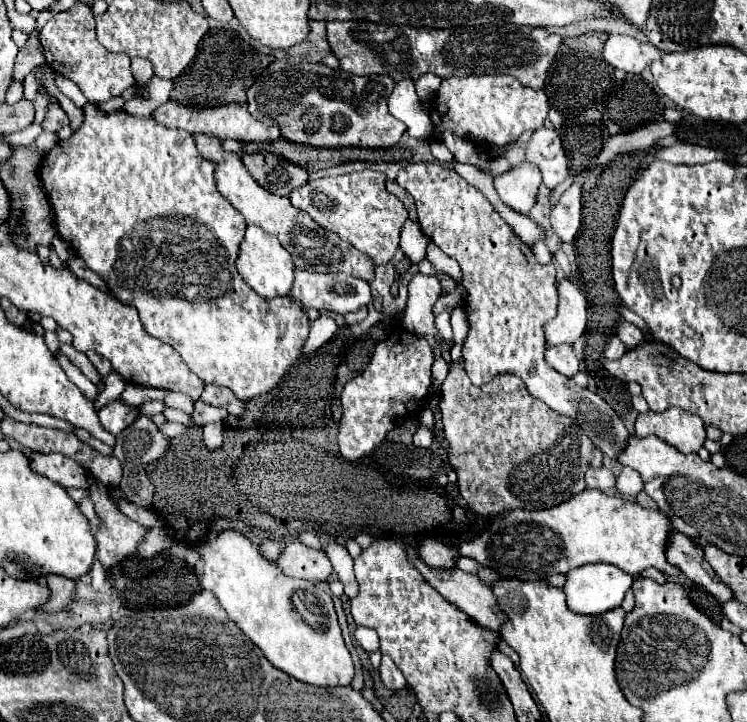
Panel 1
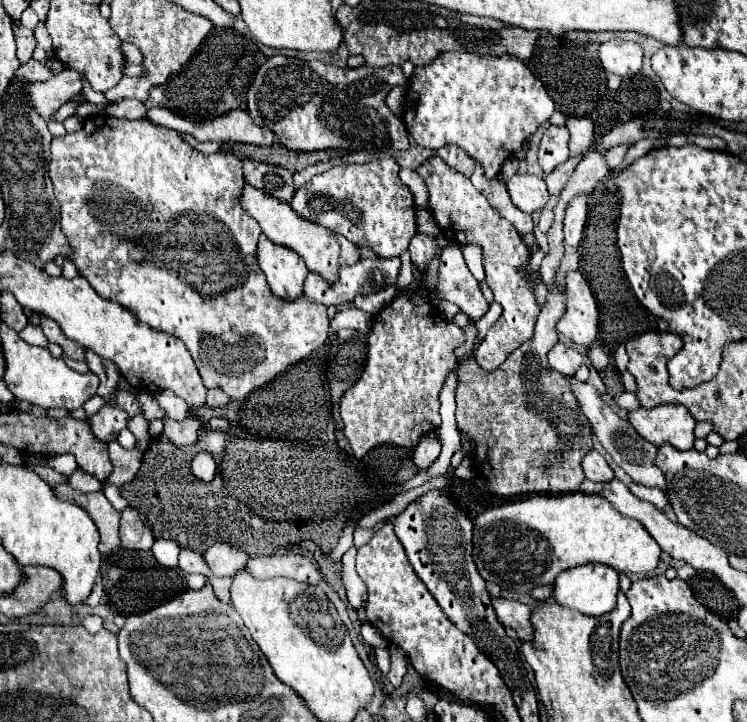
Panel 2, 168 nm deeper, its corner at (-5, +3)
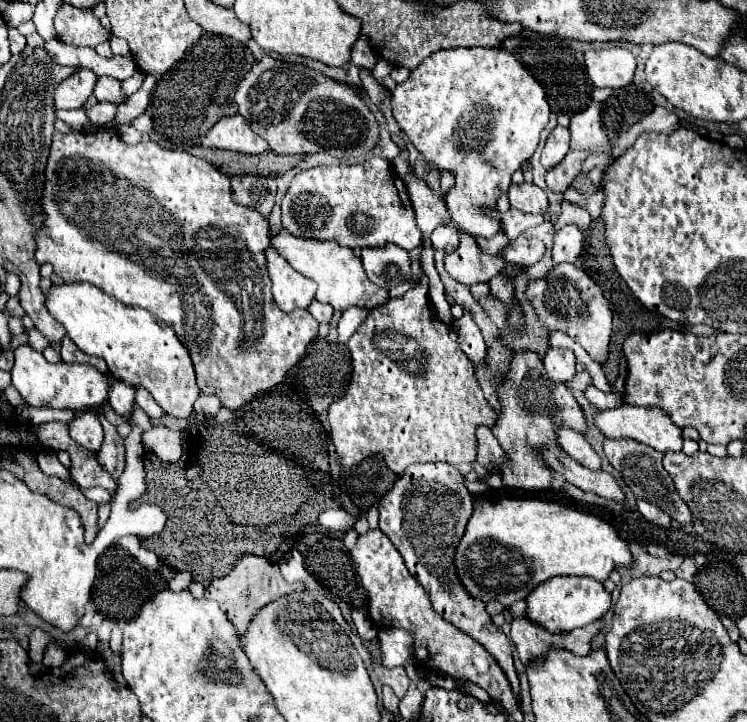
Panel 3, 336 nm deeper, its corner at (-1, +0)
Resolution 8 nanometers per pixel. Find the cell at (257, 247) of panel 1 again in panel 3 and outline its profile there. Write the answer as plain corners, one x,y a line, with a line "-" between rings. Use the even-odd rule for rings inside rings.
273,248
265,250
265,260
269,278
273,282
273,300
283,312
307,308
311,300
315,300
317,284
311,282
311,278
291,268
287,260
283,260

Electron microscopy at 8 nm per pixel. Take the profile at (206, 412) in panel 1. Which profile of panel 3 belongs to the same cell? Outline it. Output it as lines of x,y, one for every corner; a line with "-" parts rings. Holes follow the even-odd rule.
163,424
143,434
143,446
145,450
151,450
153,454
157,454
161,460
167,460
167,462
177,462
183,454
181,434
169,430

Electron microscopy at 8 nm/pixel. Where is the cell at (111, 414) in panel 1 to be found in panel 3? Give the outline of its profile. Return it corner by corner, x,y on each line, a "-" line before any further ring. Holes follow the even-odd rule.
81,414
77,416
71,424
69,424
69,434
77,440
79,446
97,452
101,448
103,442
103,428
99,424
99,420
95,418
95,414

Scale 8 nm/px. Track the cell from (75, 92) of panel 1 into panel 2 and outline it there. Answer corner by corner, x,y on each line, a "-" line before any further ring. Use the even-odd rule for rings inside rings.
63,69
51,81
27,85
25,93
27,99
31,101
31,107
35,107
43,119
51,121
57,109
71,101
75,95
79,95
82,88
81,74
73,69

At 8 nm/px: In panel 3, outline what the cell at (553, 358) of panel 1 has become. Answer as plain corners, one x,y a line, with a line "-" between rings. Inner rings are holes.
549,348
543,356
547,376
555,382
569,382
575,376
575,354
565,348

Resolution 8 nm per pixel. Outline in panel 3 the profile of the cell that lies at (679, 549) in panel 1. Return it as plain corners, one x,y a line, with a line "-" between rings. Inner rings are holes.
545,450
545,460
553,466
555,472
563,474
567,482
581,488
583,492
591,492
595,496
601,496
605,500
619,502
621,506
627,504
623,488
617,484
617,480
607,472
591,472
577,464
573,458
569,458
565,452
559,450

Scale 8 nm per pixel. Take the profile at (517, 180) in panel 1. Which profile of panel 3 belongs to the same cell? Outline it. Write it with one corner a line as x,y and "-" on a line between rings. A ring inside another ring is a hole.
511,184
509,186
509,202
511,208
529,214
547,214
547,194
535,184

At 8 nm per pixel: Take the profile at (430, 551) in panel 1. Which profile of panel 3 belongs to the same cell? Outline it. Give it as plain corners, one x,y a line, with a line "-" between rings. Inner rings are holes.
415,464
407,468
399,482
395,482
395,486
383,496
379,514
379,528
399,550
411,576
425,588
435,612
487,648
487,652
503,668
515,698
521,700
519,678
511,656
513,646
509,638
491,622
491,616
485,610
485,602
473,598
465,590
455,568
455,550
465,534
467,520
473,514
473,500
469,490
463,486
463,476
451,464

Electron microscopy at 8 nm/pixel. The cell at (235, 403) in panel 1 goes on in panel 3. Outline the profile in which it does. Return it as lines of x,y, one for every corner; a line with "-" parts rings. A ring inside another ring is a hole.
201,394
201,396
197,398
197,402
195,402
195,412
197,412
197,414
205,414
207,418
215,416
219,408
221,408
221,400
219,400
217,396
213,396
213,394
211,394
211,396

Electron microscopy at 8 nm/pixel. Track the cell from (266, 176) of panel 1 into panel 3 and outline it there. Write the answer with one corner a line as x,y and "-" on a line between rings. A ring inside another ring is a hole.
237,174
231,176
231,188
239,204
253,206
265,218
271,214
277,196
277,182
273,176

